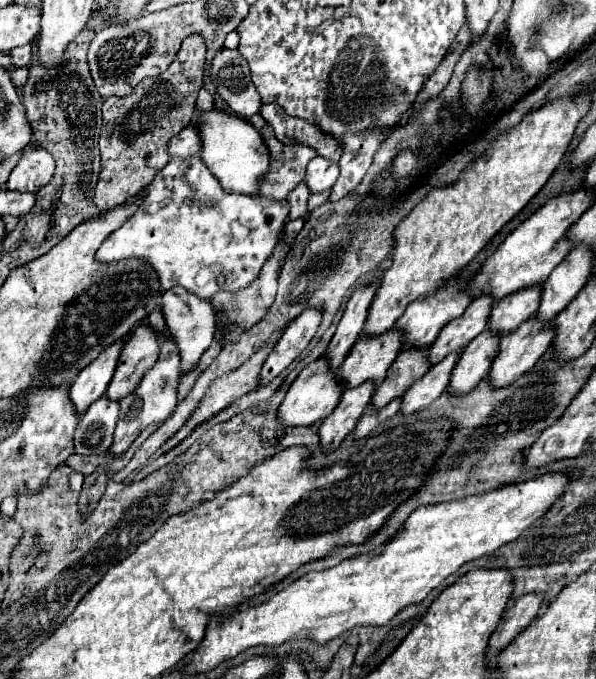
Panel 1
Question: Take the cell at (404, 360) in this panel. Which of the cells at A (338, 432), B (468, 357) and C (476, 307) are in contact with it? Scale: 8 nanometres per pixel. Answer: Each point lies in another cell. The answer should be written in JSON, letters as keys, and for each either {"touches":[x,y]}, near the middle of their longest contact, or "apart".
{"A":{"touches":[371,397]},"B":"apart","C":{"touches":[429,356]}}

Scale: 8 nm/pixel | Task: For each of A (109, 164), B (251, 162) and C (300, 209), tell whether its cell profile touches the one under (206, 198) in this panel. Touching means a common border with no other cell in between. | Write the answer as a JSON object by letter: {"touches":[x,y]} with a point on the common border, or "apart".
{"A":{"touches":[156,176]},"B":{"touches":[219,181]},"C":{"touches":[289,208]}}

